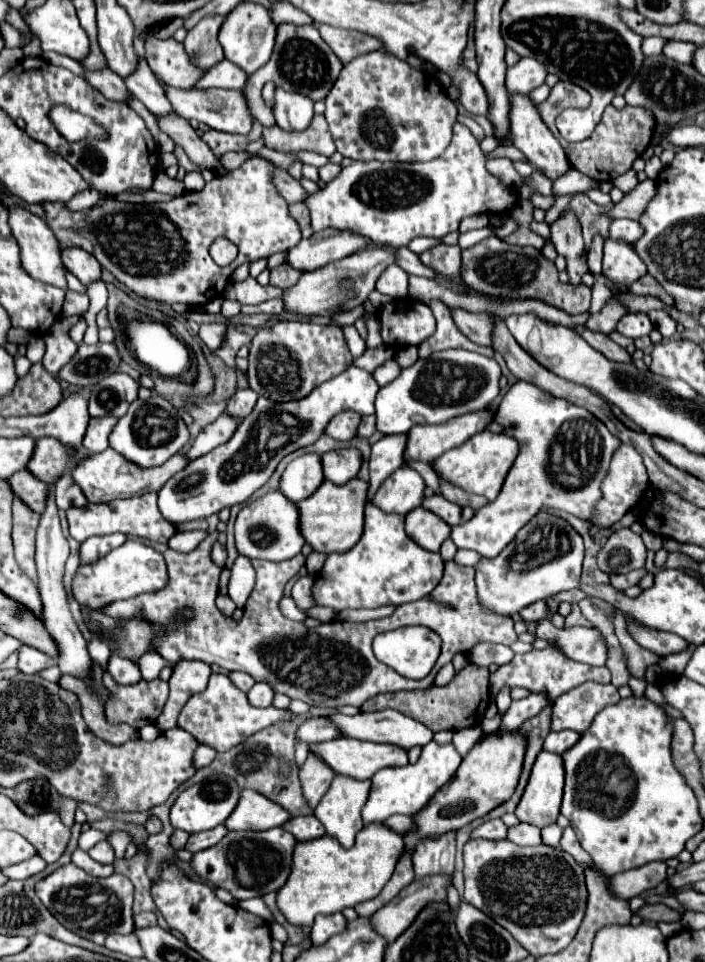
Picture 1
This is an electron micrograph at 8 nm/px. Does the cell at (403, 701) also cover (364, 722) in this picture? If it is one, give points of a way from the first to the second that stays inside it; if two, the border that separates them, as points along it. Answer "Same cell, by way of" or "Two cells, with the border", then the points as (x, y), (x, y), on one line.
Two cells, with the border (361, 712), (368, 713), (382, 711), (383, 709), (396, 709), (399, 713), (412, 717), (419, 721), (419, 723), (423, 723), (434, 734)

